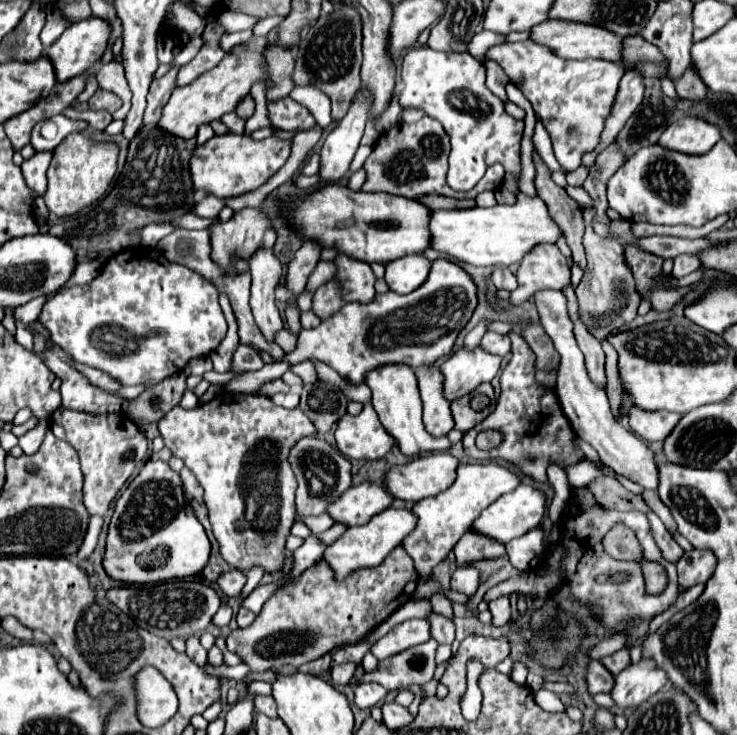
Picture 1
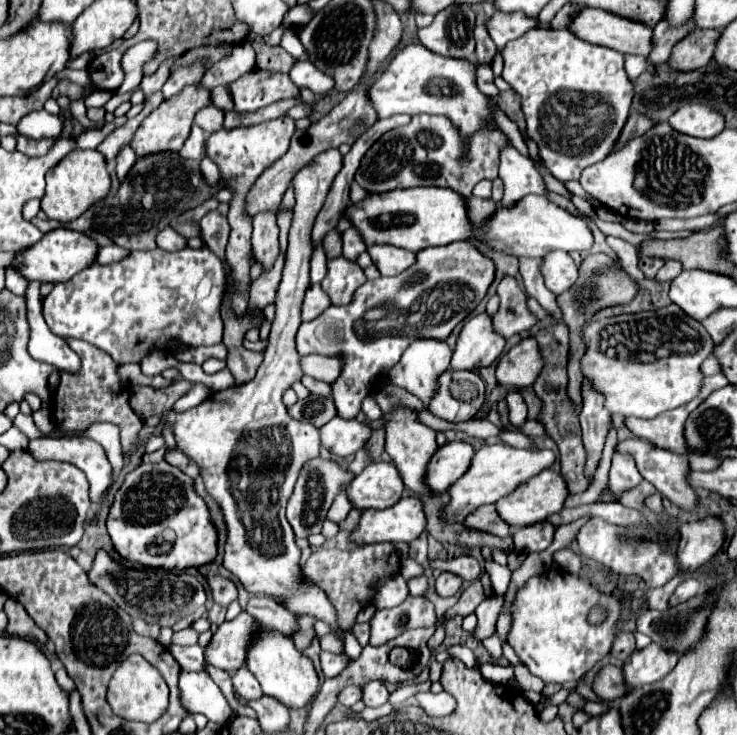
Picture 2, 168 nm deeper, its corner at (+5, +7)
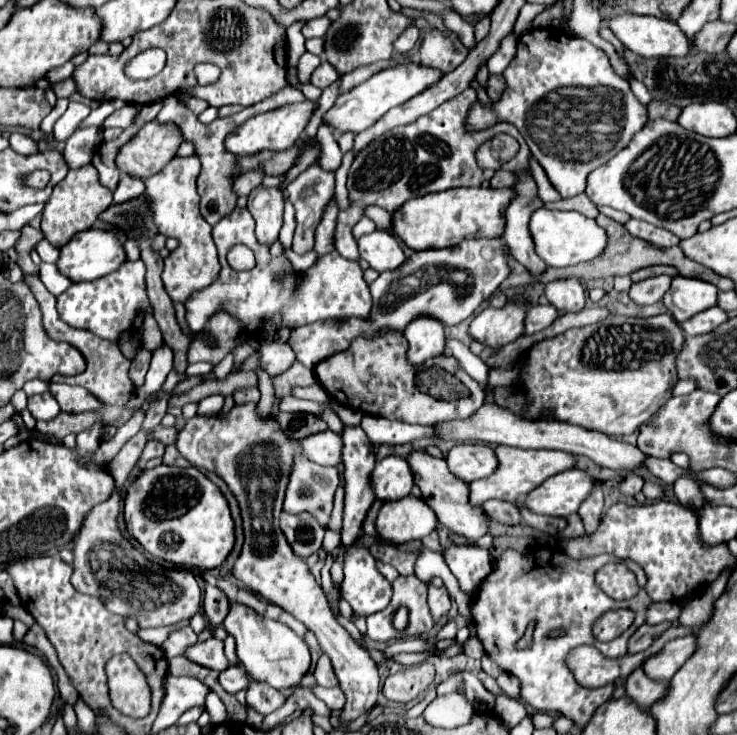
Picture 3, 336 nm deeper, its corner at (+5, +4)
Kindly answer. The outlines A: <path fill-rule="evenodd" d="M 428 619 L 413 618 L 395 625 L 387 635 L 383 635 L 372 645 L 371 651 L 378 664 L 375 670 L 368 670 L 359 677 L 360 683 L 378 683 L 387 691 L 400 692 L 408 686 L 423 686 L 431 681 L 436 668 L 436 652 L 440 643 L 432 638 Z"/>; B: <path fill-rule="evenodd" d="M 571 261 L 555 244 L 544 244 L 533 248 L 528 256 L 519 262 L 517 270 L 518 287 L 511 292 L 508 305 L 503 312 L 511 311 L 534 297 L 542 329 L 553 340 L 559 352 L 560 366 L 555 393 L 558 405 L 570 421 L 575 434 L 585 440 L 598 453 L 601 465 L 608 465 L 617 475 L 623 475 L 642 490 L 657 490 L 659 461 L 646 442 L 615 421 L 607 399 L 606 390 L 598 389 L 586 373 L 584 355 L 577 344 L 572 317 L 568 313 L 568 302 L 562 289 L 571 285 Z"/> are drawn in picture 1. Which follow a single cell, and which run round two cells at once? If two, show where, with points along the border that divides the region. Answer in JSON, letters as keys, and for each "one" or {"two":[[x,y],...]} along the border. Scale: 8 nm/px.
{"A":{"two":[[431,638],[404,648],[378,660]]},"B":{"two":[[561,291],[544,288],[538,290],[534,296]]}}

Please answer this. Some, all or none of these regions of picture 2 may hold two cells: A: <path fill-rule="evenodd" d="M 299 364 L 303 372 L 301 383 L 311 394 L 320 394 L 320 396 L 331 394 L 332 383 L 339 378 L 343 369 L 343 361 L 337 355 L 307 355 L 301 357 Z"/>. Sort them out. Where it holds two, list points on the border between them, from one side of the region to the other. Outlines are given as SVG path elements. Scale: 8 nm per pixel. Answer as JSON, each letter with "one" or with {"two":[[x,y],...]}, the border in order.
{"A":{"two":[[303,375],[306,373],[314,379],[325,381],[331,385]]}}

